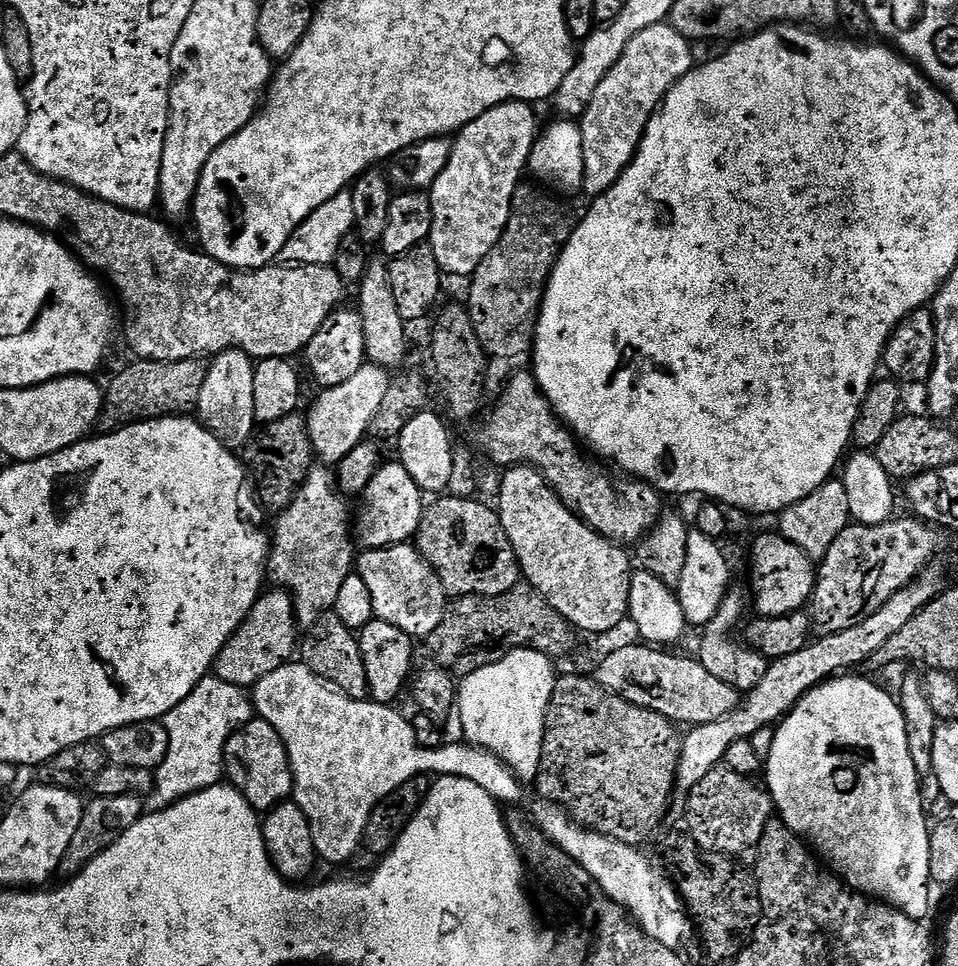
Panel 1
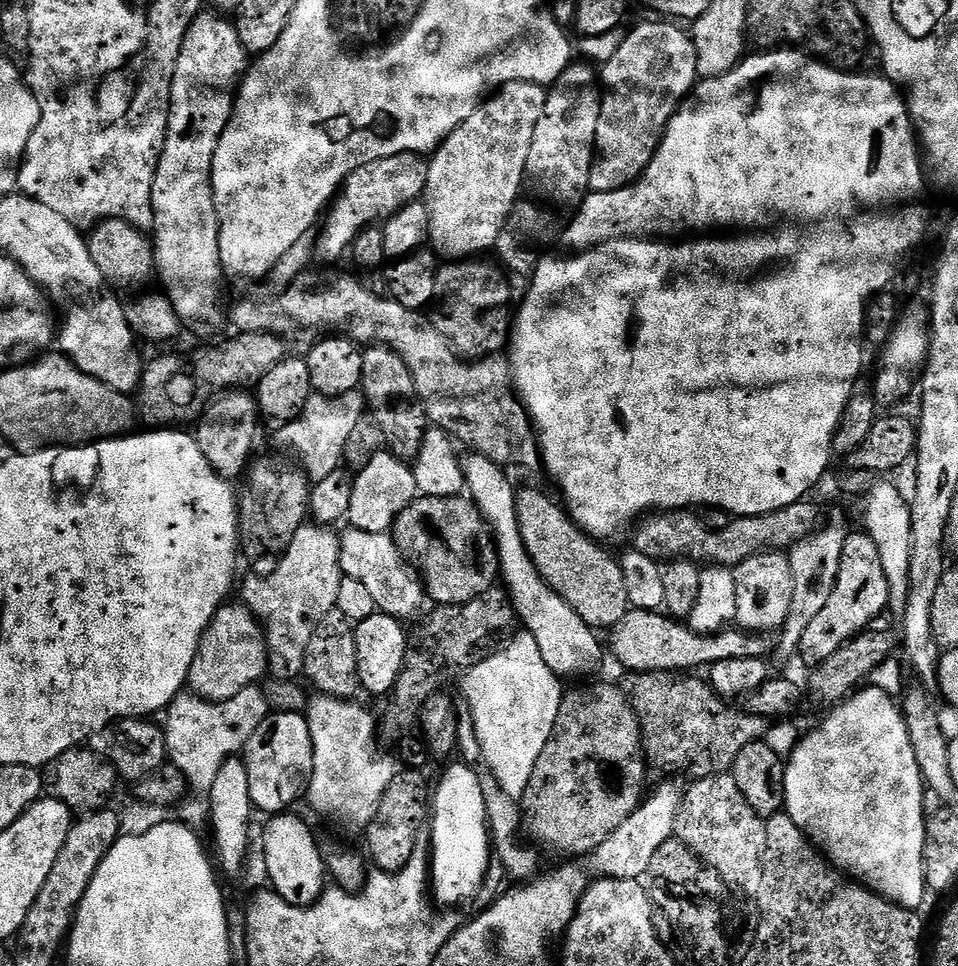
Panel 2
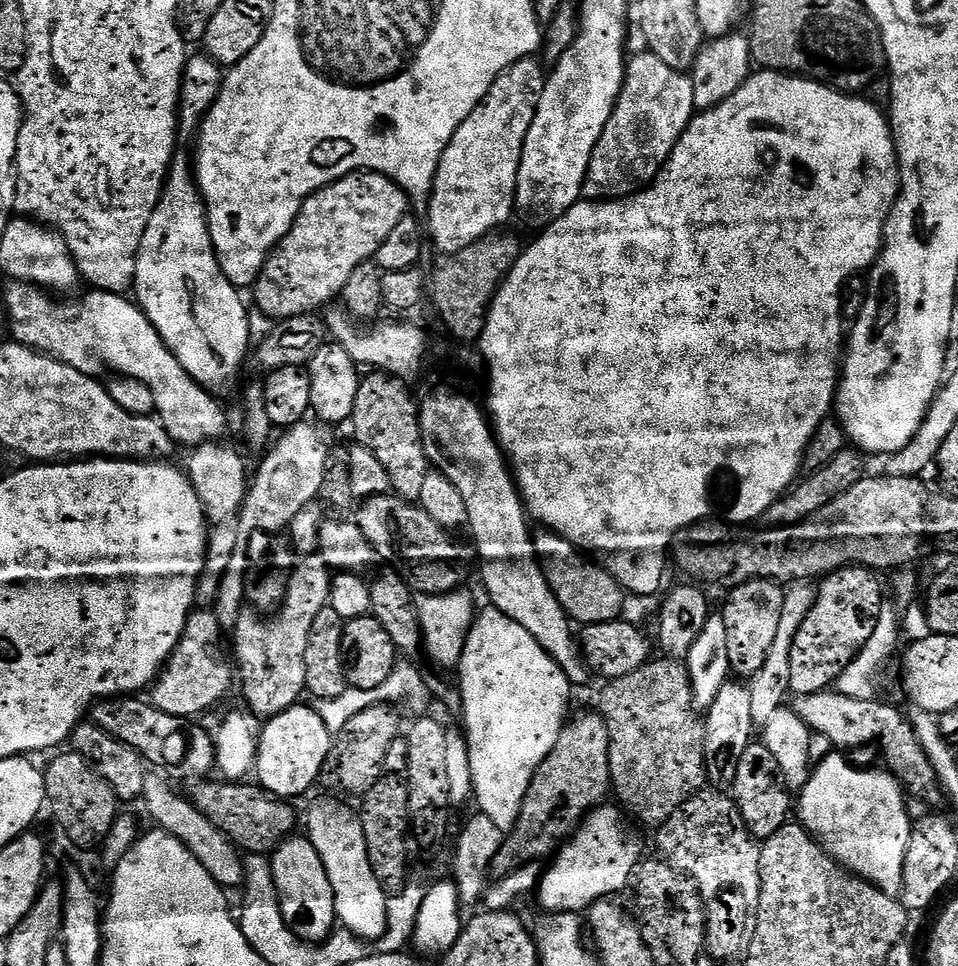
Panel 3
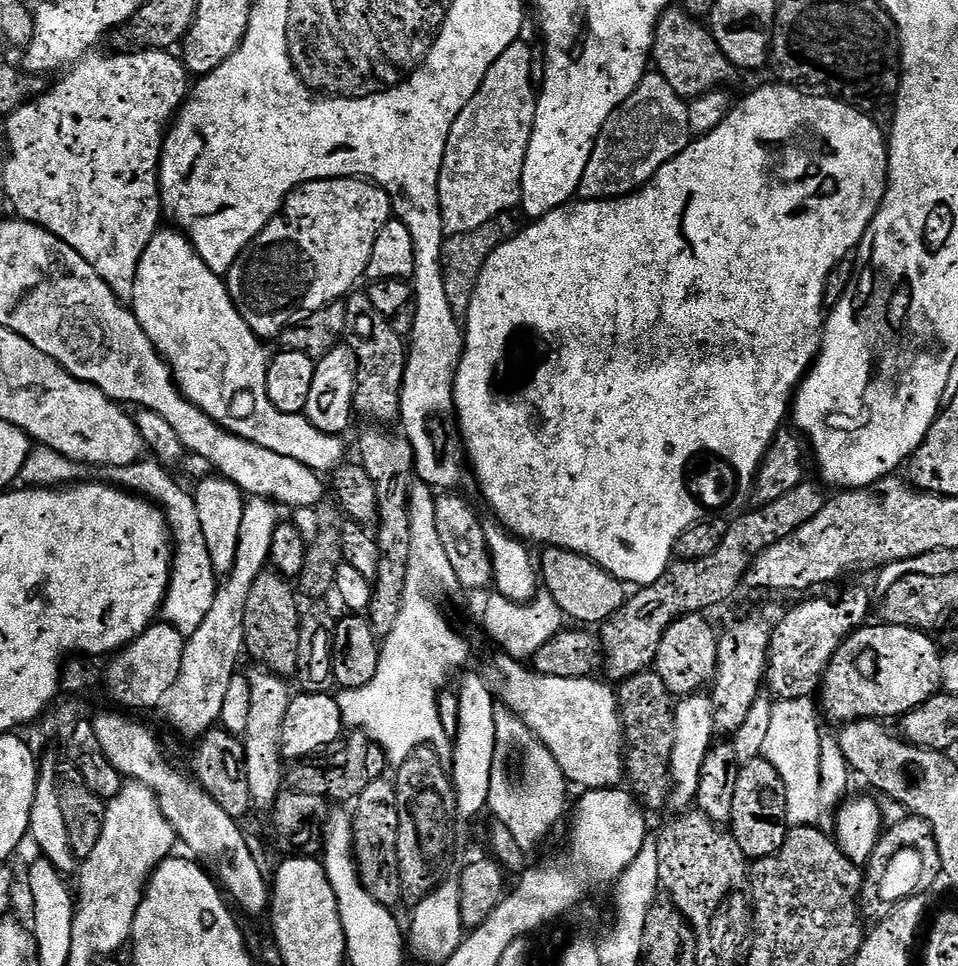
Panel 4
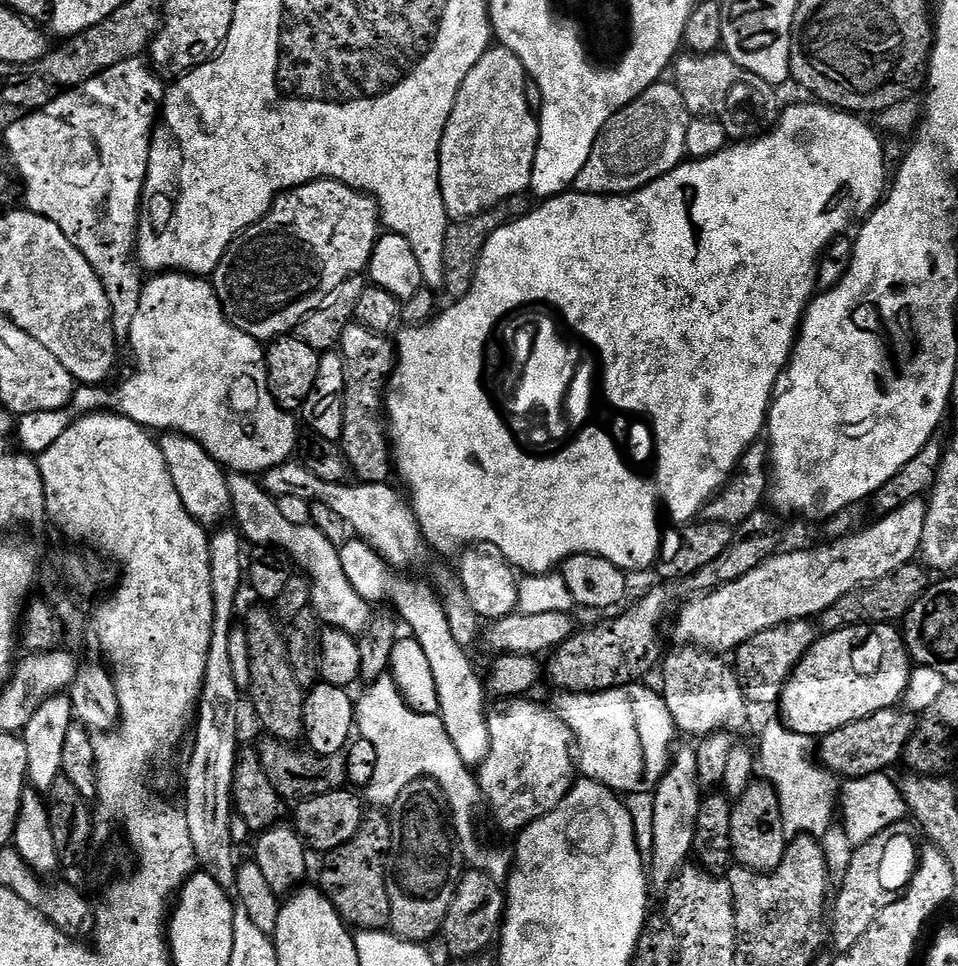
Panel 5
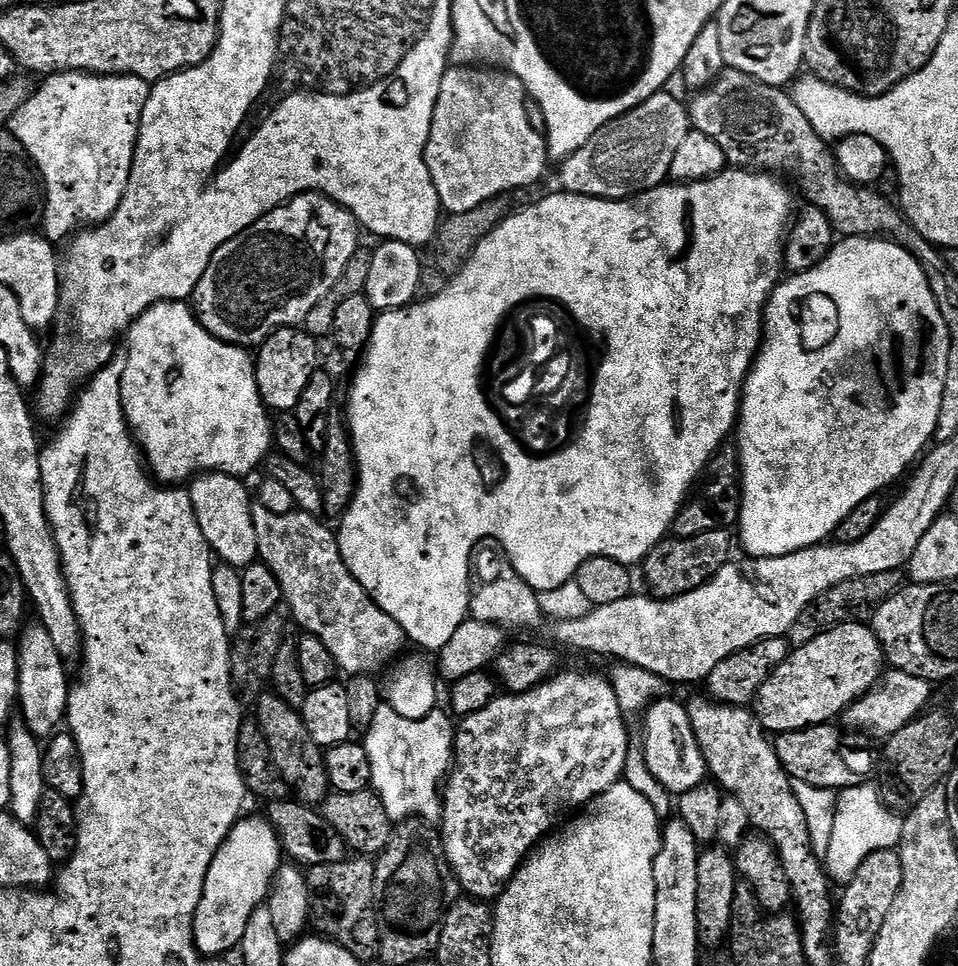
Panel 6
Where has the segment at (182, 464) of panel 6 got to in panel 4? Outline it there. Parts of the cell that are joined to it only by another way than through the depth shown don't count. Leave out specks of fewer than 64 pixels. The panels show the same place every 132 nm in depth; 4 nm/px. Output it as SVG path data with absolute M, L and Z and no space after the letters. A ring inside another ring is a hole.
M179 230L164 231L157 231L156 237L150 242L150 246L146 246L138 262L130 307L136 313L142 330L146 330L146 338L150 338L160 355L168 361L168 367L172 369L172 379L179 386L180 393L230 434L246 438L246 442L254 442L266 450L274 450L274 454L286 454L286 458L294 458L294 462L302 462L302 466L315 472L335 472L346 460L343 444L345 441L339 436L319 432L308 421L307 416L286 414L278 410L274 402L270 402L270 352L260 345L263 344L261 337L255 336L250 326L246 326L242 314L238 314L230 298L227 283L216 276L214 270L206 266L206 262L202 262L187 236Z

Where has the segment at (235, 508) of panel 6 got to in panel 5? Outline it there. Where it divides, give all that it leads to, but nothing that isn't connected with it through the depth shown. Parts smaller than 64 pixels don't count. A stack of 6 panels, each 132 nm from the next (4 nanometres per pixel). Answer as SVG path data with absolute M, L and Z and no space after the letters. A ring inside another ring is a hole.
M168 434L159 441L162 454L166 458L166 466L170 470L170 478L174 478L174 490L178 490L178 498L182 498L182 506L186 506L189 514L201 526L216 524L225 515L229 515L231 498L227 490L225 471L209 452L196 440L188 436Z

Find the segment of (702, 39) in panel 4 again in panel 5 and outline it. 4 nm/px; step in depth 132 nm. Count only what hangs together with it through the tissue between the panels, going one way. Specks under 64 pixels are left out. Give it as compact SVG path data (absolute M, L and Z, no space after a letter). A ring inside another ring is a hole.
M723 50L705 56L677 55L674 61L675 72L674 83L682 94L682 102L686 102L688 113L696 118L717 120L729 141L743 142L753 139L765 131L764 119L768 119L768 122L777 119L777 89L758 78L758 74L742 70L742 66L735 64Z

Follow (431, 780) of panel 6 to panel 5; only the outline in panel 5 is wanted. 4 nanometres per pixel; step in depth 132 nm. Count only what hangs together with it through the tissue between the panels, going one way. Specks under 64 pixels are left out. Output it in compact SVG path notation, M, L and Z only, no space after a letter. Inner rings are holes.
M388 674L380 676L366 689L366 697L355 705L356 728L359 735L374 746L378 755L378 766L374 770L374 778L366 790L367 803L380 810L391 809L396 799L415 780L425 778L435 780L440 784L447 800L452 828L456 836L457 848L465 865L473 871L484 872L495 885L507 887L512 868L513 857L508 853L494 852L484 848L478 840L478 824L476 816L478 808L482 806L480 785L475 773L468 772L464 776L464 788L455 792L447 783L452 781L452 764L454 753L452 742L444 732L444 724L439 715L433 713L413 714L407 700L405 700L397 681Z

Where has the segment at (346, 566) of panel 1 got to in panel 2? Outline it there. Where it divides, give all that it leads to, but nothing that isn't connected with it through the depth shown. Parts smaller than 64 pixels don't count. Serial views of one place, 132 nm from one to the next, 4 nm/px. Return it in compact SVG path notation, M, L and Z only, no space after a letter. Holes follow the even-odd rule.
M305 522L294 534L288 549L277 559L280 561L269 576L248 576L244 585L243 580L239 585L239 599L264 629L264 643L268 646L268 672L277 680L295 681L303 673L306 650L310 646L314 630L322 622L322 618L326 618L326 614L337 611L338 586L346 577L340 570L340 536L334 533L332 528Z

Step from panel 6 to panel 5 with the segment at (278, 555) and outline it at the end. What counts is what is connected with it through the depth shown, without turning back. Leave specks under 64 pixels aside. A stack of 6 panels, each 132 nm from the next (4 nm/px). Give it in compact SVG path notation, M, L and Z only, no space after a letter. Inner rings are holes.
M229 473L226 476L227 490L231 498L230 512L241 537L256 544L258 548L273 548L280 551L291 563L304 570L309 583L311 611L323 621L325 627L336 628L353 636L362 634L373 619L372 606L364 600L342 570L339 547L311 523L296 524L279 513L275 499L264 491L263 485L245 473Z

